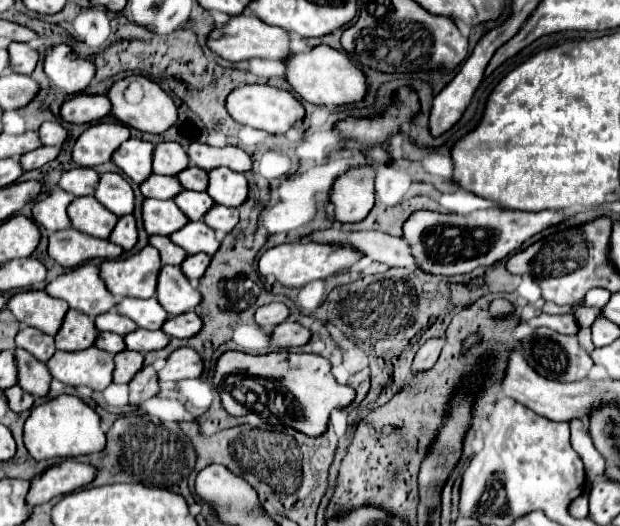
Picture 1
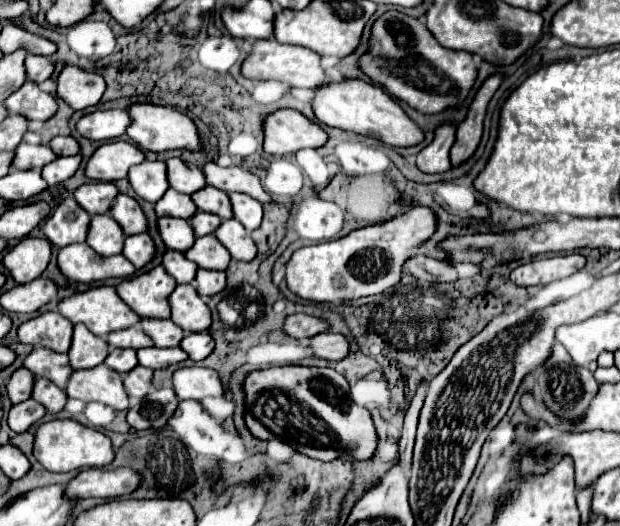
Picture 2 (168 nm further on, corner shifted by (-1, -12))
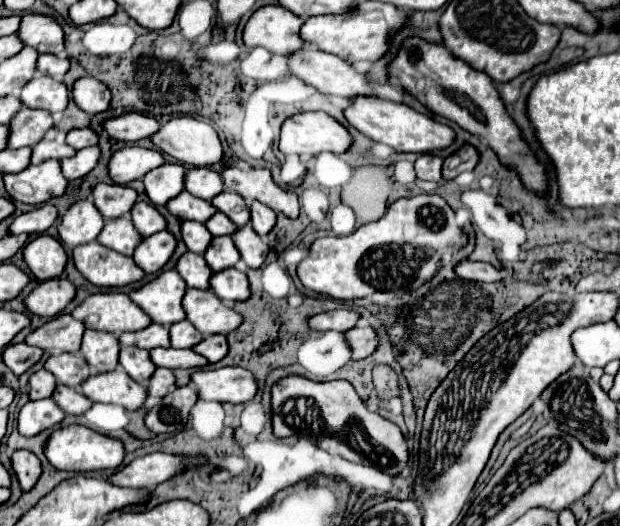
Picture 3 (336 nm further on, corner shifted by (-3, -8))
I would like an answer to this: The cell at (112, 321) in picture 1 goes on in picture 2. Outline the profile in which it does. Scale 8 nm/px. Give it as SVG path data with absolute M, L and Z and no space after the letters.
M132 326L132 328L126 328L126 330L118 330L118 332L112 332L108 336L108 344L110 344L110 350L114 348L150 348L154 346L152 338L148 334L144 334L144 330L140 326Z

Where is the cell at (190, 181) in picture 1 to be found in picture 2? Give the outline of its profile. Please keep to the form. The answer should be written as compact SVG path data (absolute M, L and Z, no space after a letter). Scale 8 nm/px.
M206 186L202 188L200 192L194 192L192 194L192 200L194 204L198 206L198 210L202 212L210 212L210 214L216 214L224 220L230 220L232 218L232 208L230 208L230 198L226 192L218 190L218 188L212 188L212 186Z

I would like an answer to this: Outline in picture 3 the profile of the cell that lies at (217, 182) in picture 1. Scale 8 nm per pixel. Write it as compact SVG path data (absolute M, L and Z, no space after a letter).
M252 202L250 204L250 224L260 236L266 236L276 224L276 214L268 206L260 202Z

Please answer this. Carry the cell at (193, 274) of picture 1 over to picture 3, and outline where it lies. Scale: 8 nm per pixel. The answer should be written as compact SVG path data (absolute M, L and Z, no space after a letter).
M226 268L226 270L214 272L210 278L210 290L216 296L220 296L222 302L246 300L250 296L246 274L236 268Z

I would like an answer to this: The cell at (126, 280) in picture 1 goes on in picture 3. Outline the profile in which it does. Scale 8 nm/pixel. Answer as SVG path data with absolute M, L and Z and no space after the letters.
M164 270L152 282L130 292L130 298L152 318L156 324L170 326L174 322L184 320L182 296L186 292L186 284L176 270Z

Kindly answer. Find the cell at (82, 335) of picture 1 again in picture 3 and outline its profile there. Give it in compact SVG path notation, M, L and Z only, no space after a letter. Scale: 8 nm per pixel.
M86 330L80 346L80 354L92 368L92 372L110 372L118 366L120 344L114 334Z

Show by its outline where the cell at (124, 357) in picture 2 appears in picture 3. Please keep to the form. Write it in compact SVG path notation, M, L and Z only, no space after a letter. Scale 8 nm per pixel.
M128 346L120 350L120 366L128 372L130 378L134 378L140 384L146 384L148 376L152 376L152 372L156 370L148 352L136 346Z

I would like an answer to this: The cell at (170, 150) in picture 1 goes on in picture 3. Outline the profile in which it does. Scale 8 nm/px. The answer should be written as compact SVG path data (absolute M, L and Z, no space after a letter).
M190 168L184 176L184 188L202 200L212 200L212 196L224 190L224 184L220 174L210 168Z

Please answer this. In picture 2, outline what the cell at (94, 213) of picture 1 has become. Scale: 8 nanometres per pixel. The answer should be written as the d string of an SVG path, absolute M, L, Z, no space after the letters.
M98 214L90 222L86 244L102 256L114 256L122 254L124 238L126 234L122 232L122 228L118 228L118 222L112 216Z

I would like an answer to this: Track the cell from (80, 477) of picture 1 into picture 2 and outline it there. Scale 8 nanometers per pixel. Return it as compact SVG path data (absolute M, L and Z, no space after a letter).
M90 468L80 472L68 486L66 494L72 500L78 498L118 498L134 492L142 484L138 470L132 468Z

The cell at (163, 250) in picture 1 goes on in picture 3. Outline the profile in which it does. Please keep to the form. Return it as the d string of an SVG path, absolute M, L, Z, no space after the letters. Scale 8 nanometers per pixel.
M194 252L182 254L180 260L176 262L176 270L190 288L200 288L200 290L210 288L208 280L212 276L212 270L208 268L208 264L204 264L204 258L200 254Z

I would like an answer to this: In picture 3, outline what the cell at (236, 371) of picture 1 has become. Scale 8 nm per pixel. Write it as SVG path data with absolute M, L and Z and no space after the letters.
M298 374L280 378L272 386L272 432L276 438L306 438L328 454L376 466L388 474L400 474L402 464L408 460L408 448L400 428L368 410L348 380L314 382Z

